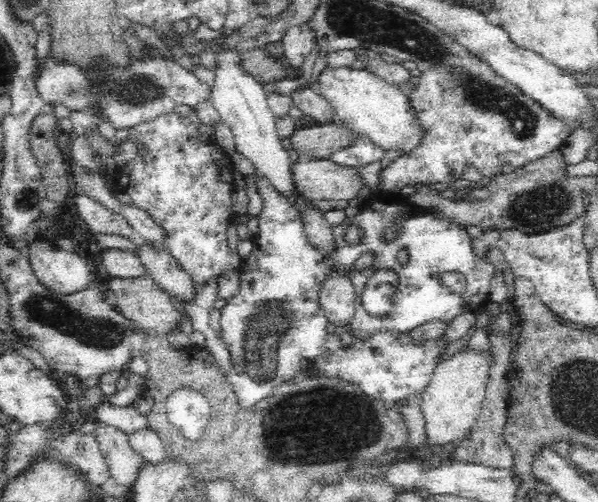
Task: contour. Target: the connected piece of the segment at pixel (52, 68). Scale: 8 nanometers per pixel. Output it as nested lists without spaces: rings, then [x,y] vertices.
[[[144,42],[142,44],[142,56],[129,56],[127,63],[125,65],[118,65],[118,63],[112,63],[112,59],[110,57],[106,57],[106,55],[96,54],[92,55],[89,58],[89,61],[84,65],[78,65],[74,61],[70,61],[70,59],[58,59],[58,57],[54,57],[51,54],[53,50],[48,53],[46,58],[42,58],[39,60],[38,65],[38,76],[35,78],[37,91],[40,93],[42,100],[45,103],[49,104],[60,104],[60,106],[64,106],[64,108],[68,108],[71,112],[86,112],[86,114],[90,114],[90,116],[98,116],[98,118],[102,118],[102,122],[106,122],[106,124],[110,124],[111,128],[116,128],[116,130],[124,130],[124,128],[130,128],[131,126],[136,126],[139,122],[146,122],[148,119],[156,118],[161,114],[168,114],[172,112],[176,106],[187,106],[188,108],[198,108],[202,102],[208,102],[212,98],[212,86],[208,84],[208,82],[204,82],[202,78],[198,78],[196,74],[192,70],[188,70],[186,68],[186,64],[182,64],[178,58],[174,58],[174,56],[164,56],[164,52],[156,46],[156,44],[148,44],[148,42]]]

